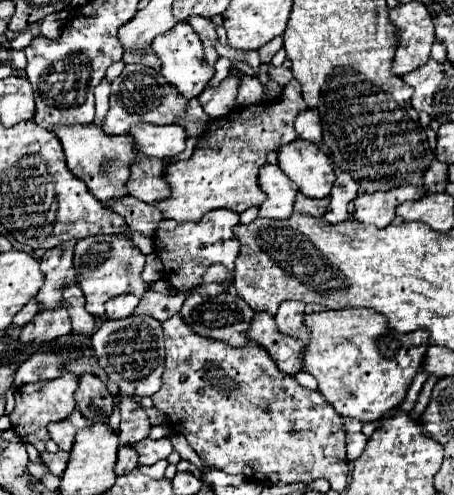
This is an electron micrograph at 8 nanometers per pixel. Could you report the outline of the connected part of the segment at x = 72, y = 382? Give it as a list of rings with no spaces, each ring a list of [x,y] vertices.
[[[63,372],[55,380],[39,380],[35,384],[25,384],[15,390],[15,410],[11,412],[11,424],[13,430],[19,434],[23,442],[33,444],[39,452],[45,450],[45,444],[49,440],[47,424],[49,422],[59,422],[65,420],[75,408],[75,390],[79,386],[79,378],[71,372]]]

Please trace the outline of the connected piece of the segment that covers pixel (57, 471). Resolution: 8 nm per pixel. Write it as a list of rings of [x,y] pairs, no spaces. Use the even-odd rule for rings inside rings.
[[[59,450],[55,454],[43,452],[41,458],[43,458],[43,462],[47,464],[47,468],[51,470],[53,476],[61,476],[63,470],[65,470],[65,466],[67,466],[67,462],[69,462],[69,452],[63,452],[63,450]]]

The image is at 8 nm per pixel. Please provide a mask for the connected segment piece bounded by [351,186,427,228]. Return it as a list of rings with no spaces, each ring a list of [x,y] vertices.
[[[403,186],[403,190],[389,190],[379,194],[359,194],[353,204],[355,210],[351,218],[363,226],[377,226],[385,228],[395,218],[395,208],[405,200],[415,200],[425,196],[425,188],[419,186],[419,190],[411,190],[411,186]]]

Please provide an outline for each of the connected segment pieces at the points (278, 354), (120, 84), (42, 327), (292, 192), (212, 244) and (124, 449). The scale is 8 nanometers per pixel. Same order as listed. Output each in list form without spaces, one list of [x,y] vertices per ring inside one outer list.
[[[255,312],[247,330],[247,342],[265,348],[281,372],[295,374],[301,370],[299,348],[303,348],[303,340],[279,334],[273,316],[267,312]]]
[[[127,64],[111,84],[111,108],[101,128],[107,134],[129,134],[129,128],[139,122],[173,124],[185,114],[185,110],[187,100],[157,70],[143,64]]]
[[[61,302],[57,308],[47,308],[43,312],[37,312],[29,324],[21,328],[19,340],[23,342],[47,342],[57,336],[71,332],[71,320],[65,302]]]
[[[265,164],[259,172],[259,186],[267,194],[267,200],[259,206],[259,216],[273,220],[289,218],[299,190],[287,178],[287,174],[279,166]]]
[[[211,210],[199,222],[175,222],[163,220],[155,232],[155,252],[163,262],[165,280],[173,290],[187,290],[201,282],[201,274],[213,262],[223,262],[233,270],[233,262],[239,254],[239,240],[233,228],[239,224],[239,214],[233,210]]]
[[[131,444],[119,446],[119,456],[117,456],[117,466],[115,466],[115,474],[121,476],[125,472],[131,472],[139,466],[139,454]]]

